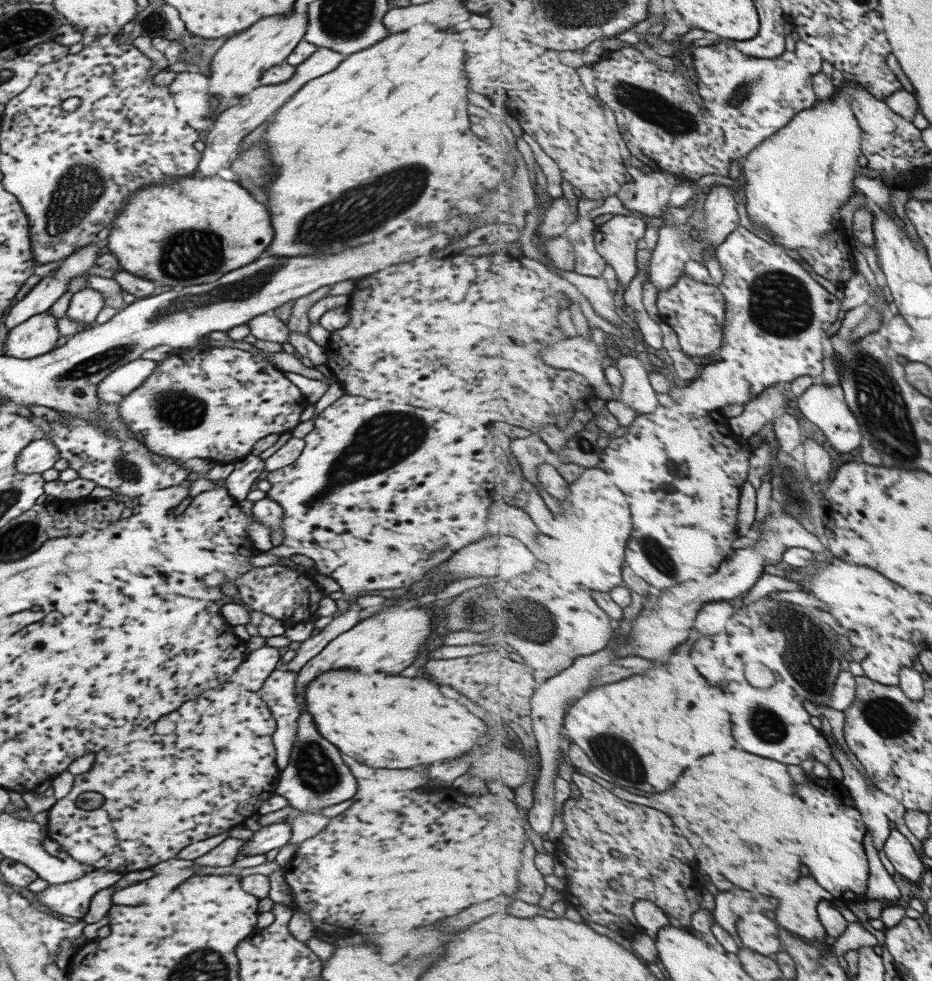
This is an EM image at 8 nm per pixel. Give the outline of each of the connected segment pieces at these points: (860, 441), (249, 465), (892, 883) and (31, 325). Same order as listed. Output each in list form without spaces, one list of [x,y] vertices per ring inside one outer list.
[[[821,382],[814,384],[805,394],[797,397],[795,406],[795,408],[799,408],[803,416],[823,432],[831,447],[839,453],[851,452],[851,450],[861,448],[866,443],[858,418],[848,405],[844,391],[841,392],[841,389],[843,388],[839,388],[839,394],[837,394],[837,390],[832,388],[831,385]]]
[[[249,453],[245,458],[234,463],[233,470],[223,479],[226,493],[236,502],[242,501],[251,490],[249,486],[257,480],[257,476],[263,472],[263,469],[263,459]]]
[[[868,834],[865,838],[866,853],[870,860],[870,886],[862,899],[868,901],[882,900],[894,903],[901,898],[901,889],[894,876],[883,866],[879,858],[879,849],[875,847],[874,836]]]
[[[47,311],[27,317],[6,334],[3,343],[4,354],[27,359],[49,352],[60,337],[55,324],[57,319]]]

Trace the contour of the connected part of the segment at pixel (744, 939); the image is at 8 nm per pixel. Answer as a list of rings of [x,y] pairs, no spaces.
[[[763,914],[743,915],[737,923],[737,937],[742,947],[757,950],[761,954],[777,954],[782,950],[782,940],[779,938],[779,924]]]

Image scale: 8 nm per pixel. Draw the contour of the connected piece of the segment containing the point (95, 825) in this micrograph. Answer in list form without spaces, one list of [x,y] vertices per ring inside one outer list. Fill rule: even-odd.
[[[227,681],[209,690],[205,690],[195,700],[181,704],[175,712],[169,712],[163,722],[167,724],[167,728],[173,726],[171,732],[163,734],[163,738],[157,738],[157,722],[153,722],[145,730],[131,732],[127,738],[115,740],[115,742],[107,744],[107,748],[94,752],[94,759],[90,769],[81,774],[74,775],[70,791],[63,798],[56,800],[55,804],[51,805],[51,808],[48,808],[46,811],[47,834],[45,836],[59,844],[69,857],[73,857],[79,863],[93,866],[94,869],[116,872],[120,875],[126,872],[133,872],[134,870],[149,869],[149,866],[153,866],[157,862],[163,862],[167,858],[176,858],[176,854],[192,842],[205,840],[206,838],[217,836],[217,834],[223,834],[223,832],[229,831],[232,827],[243,824],[246,818],[257,813],[257,808],[261,806],[263,800],[274,794],[278,774],[280,773],[275,762],[274,746],[272,743],[275,721],[267,705],[261,700],[257,692],[250,692],[250,690],[247,690],[236,682]],[[81,792],[98,792],[103,797],[103,803],[93,810],[79,809],[75,805],[75,798]]]

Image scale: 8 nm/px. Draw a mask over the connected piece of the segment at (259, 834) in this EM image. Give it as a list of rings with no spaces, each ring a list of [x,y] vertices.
[[[271,823],[253,833],[247,843],[243,842],[240,852],[244,855],[265,854],[273,848],[280,848],[289,842],[289,836],[294,833],[289,823]]]

